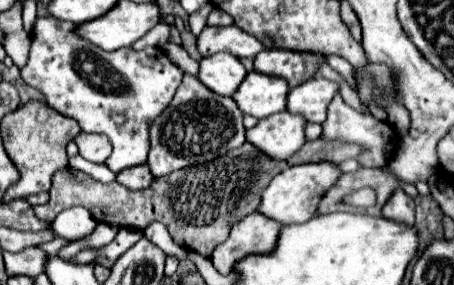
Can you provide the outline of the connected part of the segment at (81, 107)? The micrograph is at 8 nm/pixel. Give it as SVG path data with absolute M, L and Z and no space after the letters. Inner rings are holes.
M52 16L38 18L32 30L32 48L30 48L30 58L28 64L20 70L20 76L26 84L38 88L44 92L46 102L58 110L64 112L64 116L76 118L82 132L98 132L106 134L112 142L112 156L108 156L106 166L112 172L122 172L124 168L132 168L134 164L146 164L148 148L150 148L150 136L148 128L160 112L172 102L172 96L176 88L180 86L180 80L184 72L166 56L162 48L144 48L144 50L134 50L134 48L120 48L114 52L106 52L78 36L72 34L74 24L56 20ZM112 114L122 114L126 118L124 124L116 126L112 120Z

